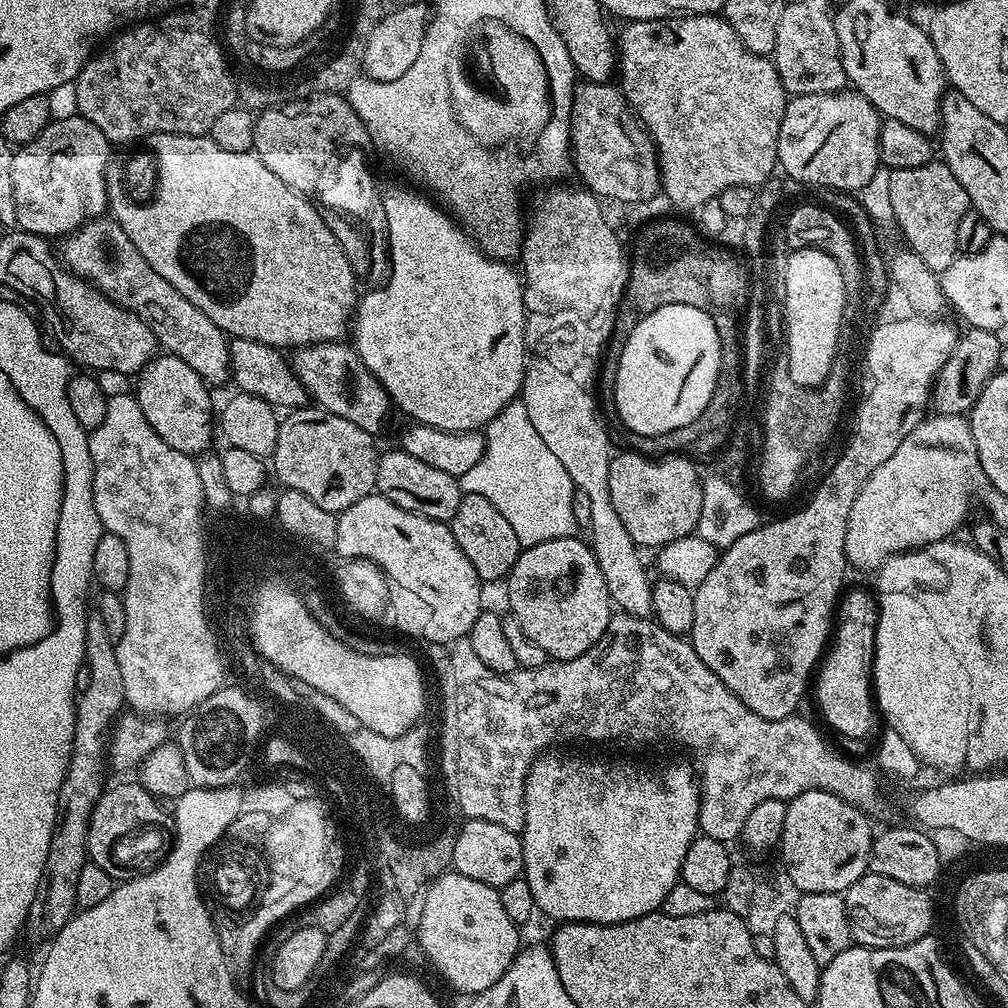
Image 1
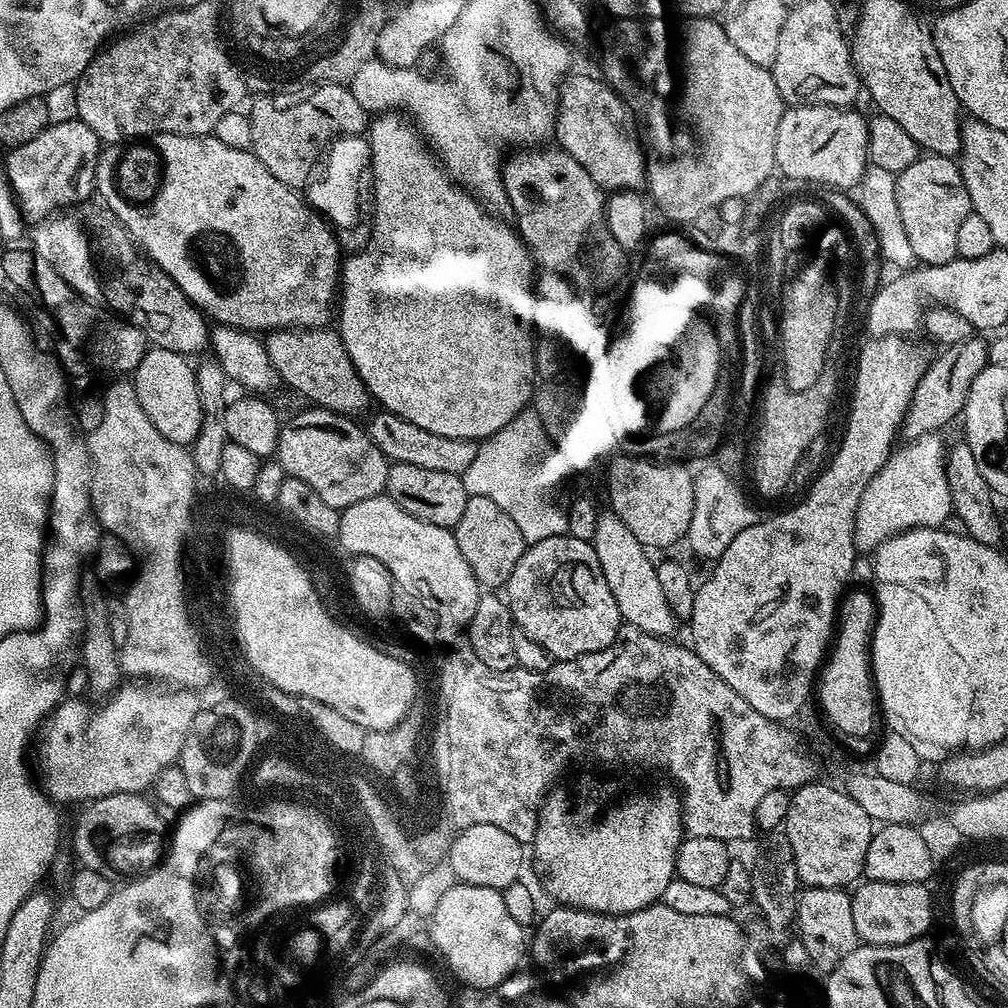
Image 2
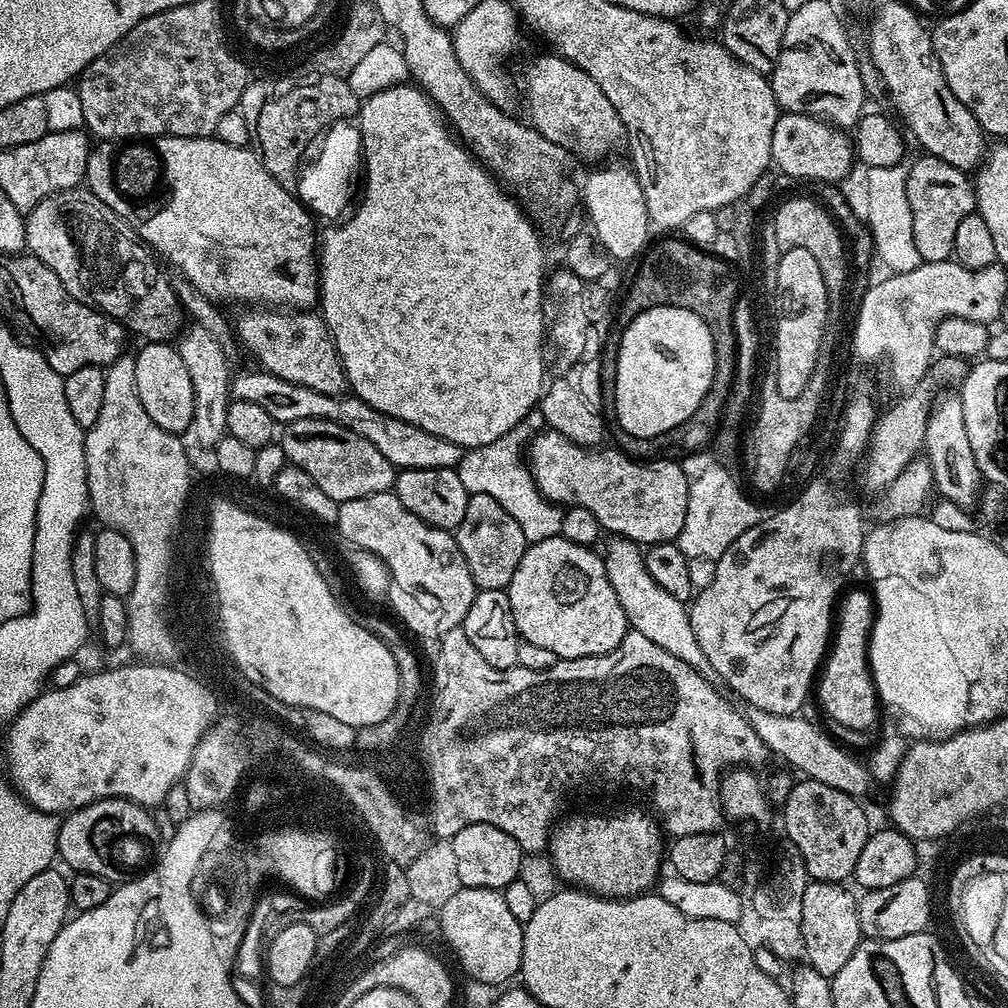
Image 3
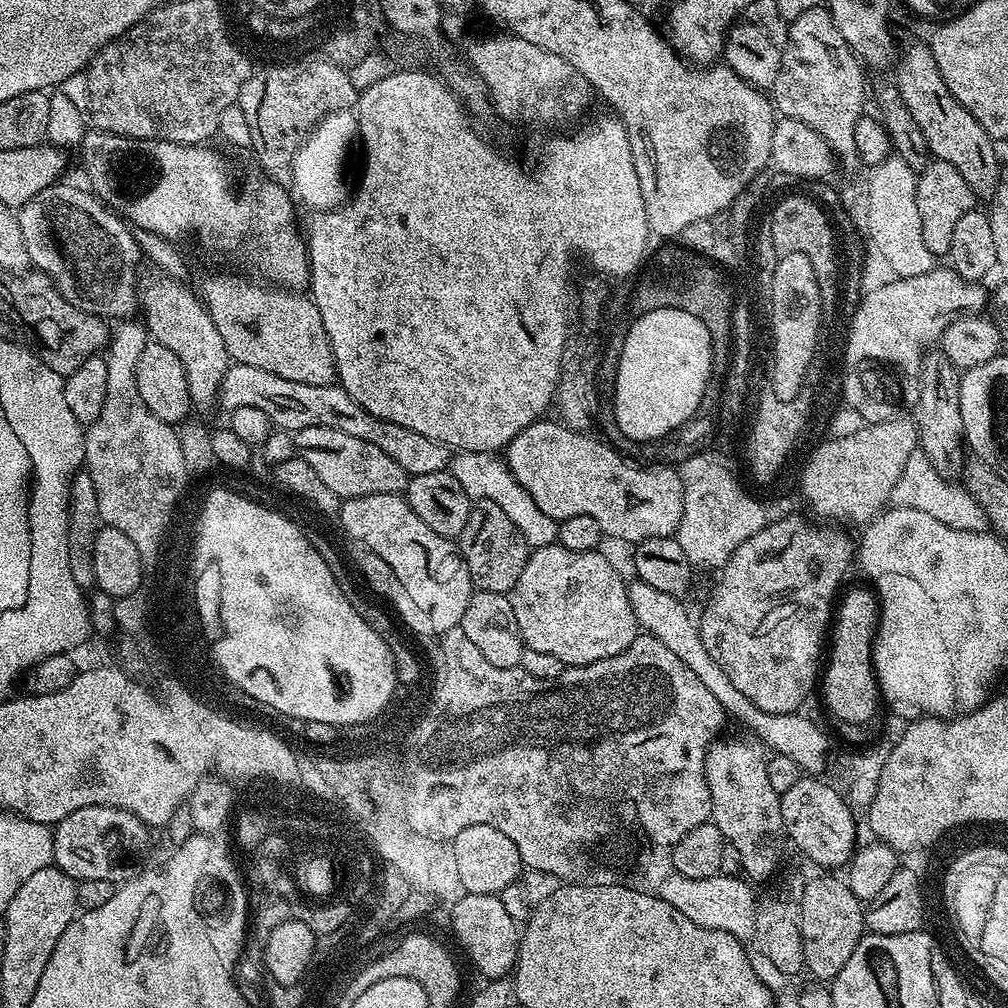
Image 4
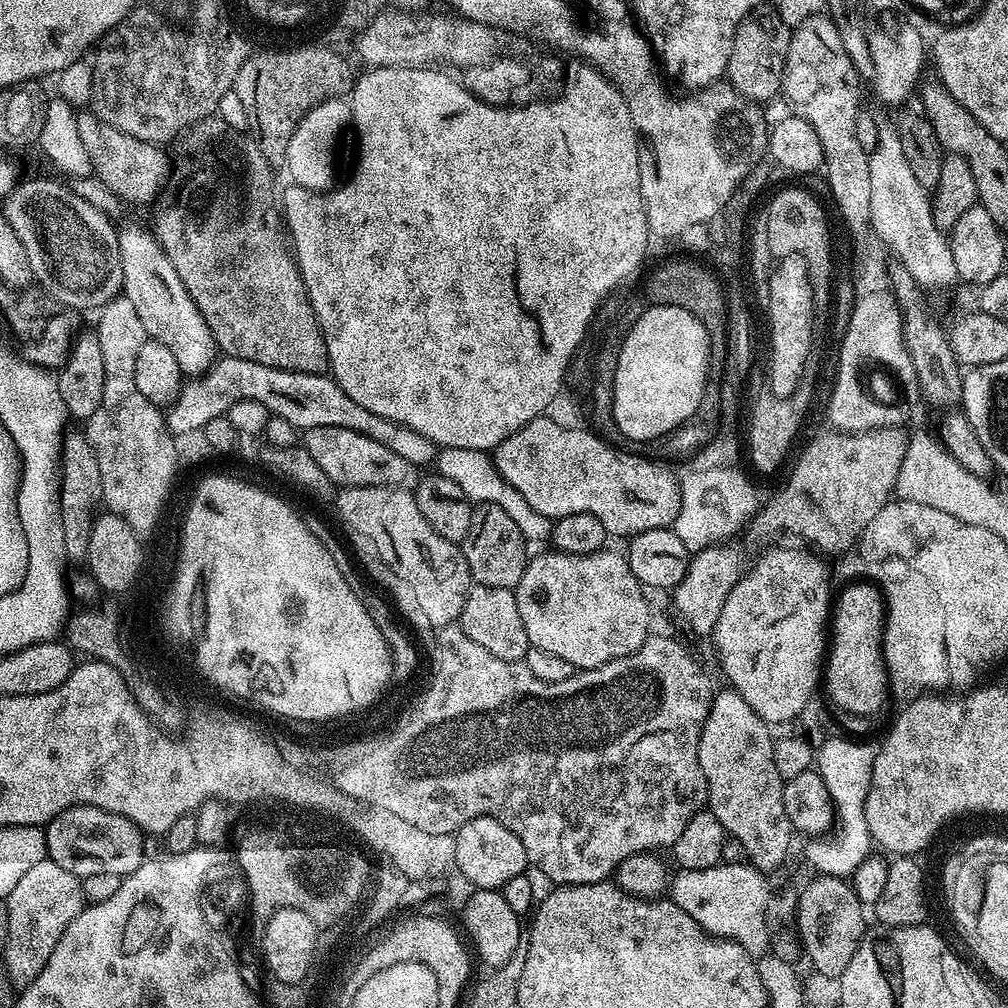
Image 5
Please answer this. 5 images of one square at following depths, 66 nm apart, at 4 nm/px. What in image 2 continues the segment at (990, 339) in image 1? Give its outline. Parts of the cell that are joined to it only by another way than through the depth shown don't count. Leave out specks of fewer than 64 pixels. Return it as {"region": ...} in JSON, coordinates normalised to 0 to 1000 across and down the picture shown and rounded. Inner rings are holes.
{"region":[[[965,335],[958,339],[939,342],[937,349],[929,358],[918,364],[915,375],[905,392],[905,398],[897,412],[895,433],[898,438],[910,437],[915,431],[936,426],[936,421],[940,421],[944,416],[951,414],[956,407],[956,400],[960,394],[962,383],[966,375],[975,365],[979,365],[980,341]]]}

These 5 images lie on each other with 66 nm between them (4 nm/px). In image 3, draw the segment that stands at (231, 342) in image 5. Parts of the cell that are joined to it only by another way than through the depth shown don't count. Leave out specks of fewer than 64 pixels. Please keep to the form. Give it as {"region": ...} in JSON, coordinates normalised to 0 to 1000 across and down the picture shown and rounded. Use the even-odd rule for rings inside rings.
{"region":[[[250,304],[239,310],[242,311],[232,317],[232,332],[239,346],[243,350],[247,349],[258,360],[255,362],[261,368],[289,381],[313,387],[315,391],[339,393],[346,388],[345,376],[341,365],[337,362],[337,352],[329,337],[327,327],[321,321],[320,313],[310,308],[271,308],[266,304]]]}

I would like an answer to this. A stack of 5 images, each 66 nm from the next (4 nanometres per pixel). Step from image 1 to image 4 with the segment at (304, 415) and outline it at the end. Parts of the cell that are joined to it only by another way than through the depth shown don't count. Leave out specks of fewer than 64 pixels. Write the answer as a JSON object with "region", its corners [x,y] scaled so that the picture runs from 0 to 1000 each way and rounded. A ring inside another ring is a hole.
{"region":[[[304,423],[292,430],[290,438],[296,451],[304,458],[308,458],[315,474],[319,474],[319,479],[341,496],[350,496],[353,492],[367,490],[387,490],[388,488],[397,490],[404,485],[407,473],[399,466],[399,462],[395,462],[395,458],[391,458],[391,454],[386,454],[380,446],[375,446],[375,442],[359,435],[351,435],[351,431],[342,431],[339,427],[331,427],[327,423]]]}

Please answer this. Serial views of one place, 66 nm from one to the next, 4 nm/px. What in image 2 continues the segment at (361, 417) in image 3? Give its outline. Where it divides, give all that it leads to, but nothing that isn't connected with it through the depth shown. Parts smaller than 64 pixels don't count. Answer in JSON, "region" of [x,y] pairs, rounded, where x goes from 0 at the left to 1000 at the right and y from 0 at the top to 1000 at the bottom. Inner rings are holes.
{"region":[[[373,407],[363,420],[363,428],[375,446],[379,446],[386,457],[395,460],[419,462],[423,466],[439,466],[442,470],[459,473],[462,462],[470,458],[473,438],[427,431],[427,427],[419,427],[419,423],[411,423],[411,419],[403,419],[403,415],[395,415],[390,409]]]}

